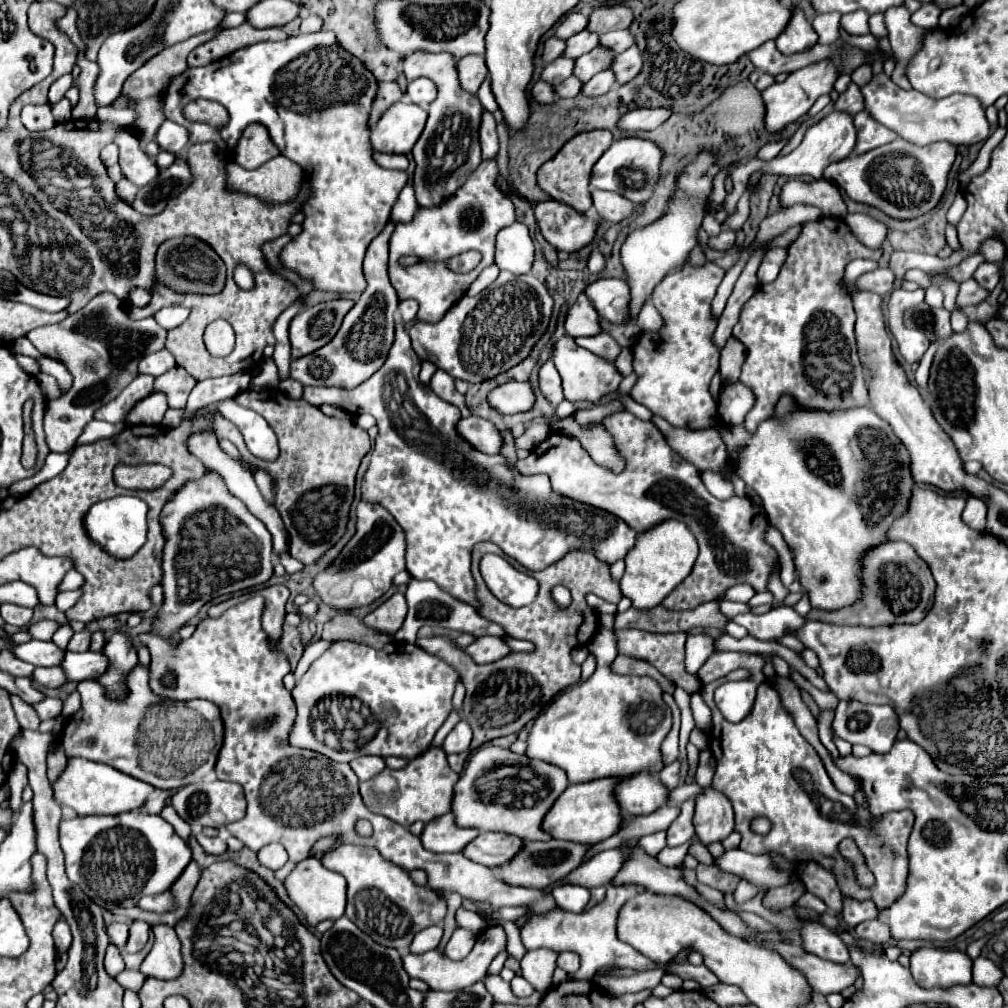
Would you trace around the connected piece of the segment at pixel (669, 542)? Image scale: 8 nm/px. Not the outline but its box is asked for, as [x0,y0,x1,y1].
[620,520,698,610]

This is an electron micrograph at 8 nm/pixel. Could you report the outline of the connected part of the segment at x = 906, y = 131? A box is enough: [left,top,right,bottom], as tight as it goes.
[862,74,990,146]

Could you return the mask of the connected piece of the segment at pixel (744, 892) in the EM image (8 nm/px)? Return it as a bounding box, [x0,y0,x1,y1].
[734,880,760,902]

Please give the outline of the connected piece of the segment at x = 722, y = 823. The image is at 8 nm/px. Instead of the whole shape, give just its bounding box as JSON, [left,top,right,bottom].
[694,786,734,844]

